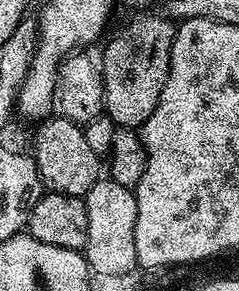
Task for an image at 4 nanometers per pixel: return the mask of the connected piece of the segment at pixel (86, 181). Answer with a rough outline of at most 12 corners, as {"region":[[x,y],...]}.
{"region":[[39,123],[30,149],[45,191],[83,198],[102,158],[83,129]]}

